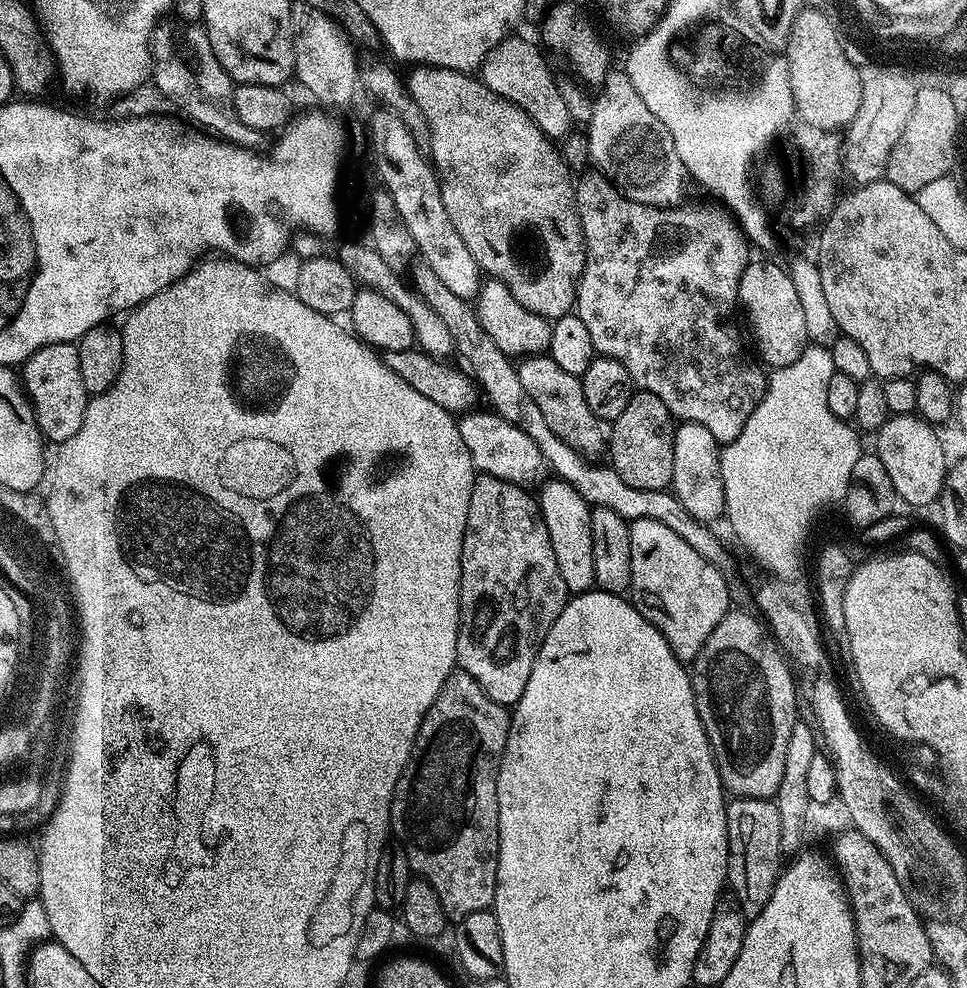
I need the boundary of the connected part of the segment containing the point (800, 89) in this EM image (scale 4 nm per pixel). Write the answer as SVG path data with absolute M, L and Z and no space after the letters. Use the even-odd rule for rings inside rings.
M818 8L801 9L786 34L786 40L788 45L782 52L788 58L792 107L795 115L800 115L799 123L808 124L818 132L847 129L860 89L852 71L853 59L848 54L841 54L827 15Z

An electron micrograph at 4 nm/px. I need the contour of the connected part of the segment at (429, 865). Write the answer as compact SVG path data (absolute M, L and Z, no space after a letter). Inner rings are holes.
M453 670L422 718L408 765L402 770L392 795L390 828L394 836L405 840L400 842L408 847L411 871L434 886L434 894L438 894L438 902L442 902L445 917L452 919L453 916L456 922L466 918L466 914L489 911L496 898L500 849L496 776L500 773L509 719L509 709L491 700L470 673Z

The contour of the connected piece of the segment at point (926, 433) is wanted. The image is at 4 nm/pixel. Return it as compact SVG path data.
M916 414L906 416L889 415L888 421L874 434L876 448L874 455L886 466L886 474L890 474L890 482L894 482L894 490L901 501L908 504L928 504L939 497L940 491L944 489L944 448L936 437L937 429Z

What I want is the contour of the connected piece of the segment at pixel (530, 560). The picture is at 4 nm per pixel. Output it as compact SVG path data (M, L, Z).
M477 475L462 542L460 596L468 596L460 604L472 604L470 596L538 596L542 602L548 602L550 616L564 609L560 602L568 602L570 598L562 596L570 594L566 582L562 582L562 574L558 574L554 546L550 546L550 534L540 517L537 497L529 489L502 482L502 478Z

